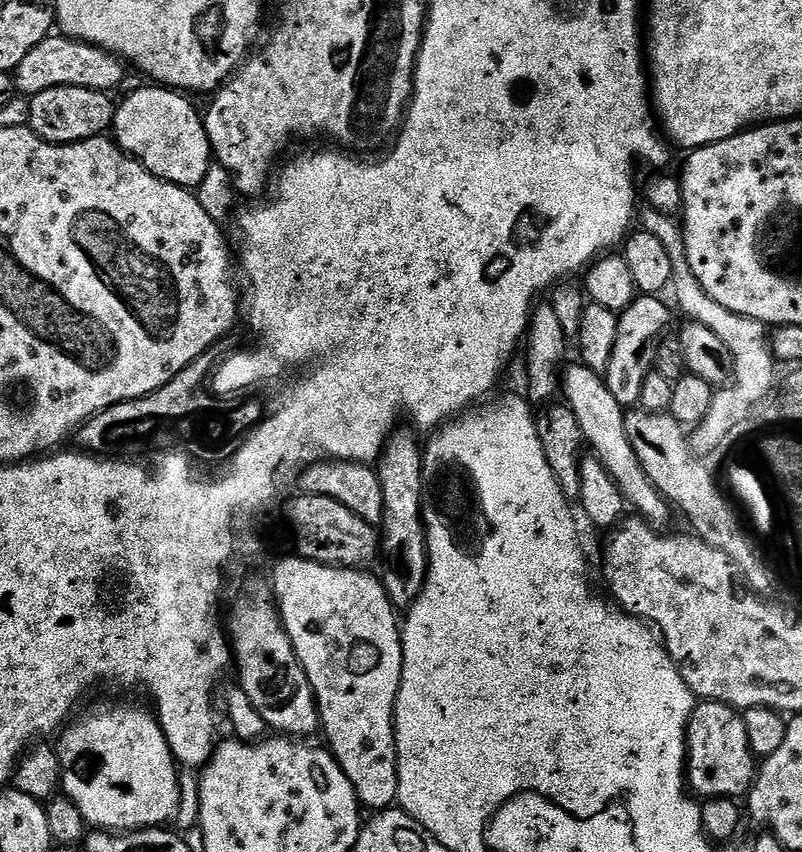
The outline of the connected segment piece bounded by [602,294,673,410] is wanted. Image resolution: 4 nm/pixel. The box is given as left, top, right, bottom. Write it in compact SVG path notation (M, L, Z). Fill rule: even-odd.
M637 295L636 301L625 312L619 313L614 354L610 354L610 366L602 375L610 394L614 394L614 398L625 410L635 409L639 405L642 382L646 382L646 378L655 369L656 351L662 337L669 331L668 323L672 320L673 309L668 309L660 299L659 295Z

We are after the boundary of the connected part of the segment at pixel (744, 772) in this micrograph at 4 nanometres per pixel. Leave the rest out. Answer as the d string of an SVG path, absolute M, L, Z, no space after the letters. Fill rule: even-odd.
M717 700L697 703L688 723L687 787L700 798L744 798L757 775L758 758L752 752L743 715Z

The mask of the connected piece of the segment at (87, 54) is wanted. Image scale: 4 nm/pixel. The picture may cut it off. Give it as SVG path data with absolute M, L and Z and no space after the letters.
M53 34L38 42L38 46L34 46L34 50L22 58L14 73L16 91L28 98L54 86L82 86L86 90L111 93L112 88L123 82L124 68L125 61L107 52L105 48L87 44L85 40L74 40L71 36Z

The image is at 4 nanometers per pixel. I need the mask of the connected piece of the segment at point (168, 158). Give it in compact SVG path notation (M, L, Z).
M151 86L132 92L124 101L119 101L114 121L114 139L120 149L133 156L146 166L158 178L171 184L177 184L189 190L199 189L200 183L206 178L208 167L214 161L210 138L204 129L203 115L191 104L187 95L167 86Z

